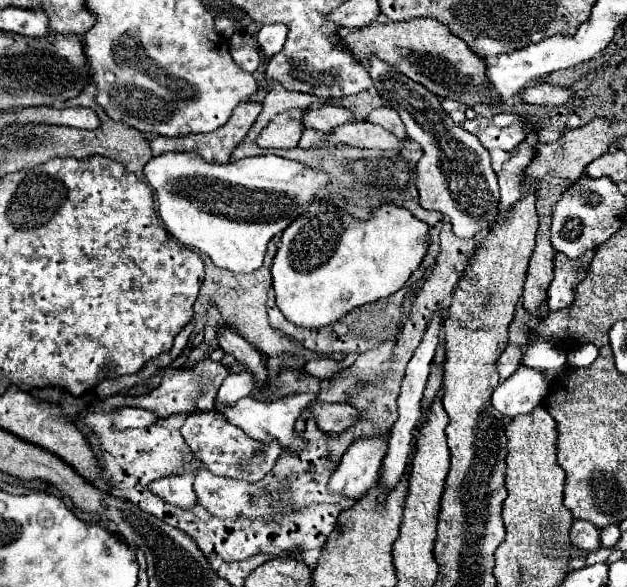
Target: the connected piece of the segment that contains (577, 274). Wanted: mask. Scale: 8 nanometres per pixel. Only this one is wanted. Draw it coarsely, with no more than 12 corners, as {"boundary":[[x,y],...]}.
{"boundary":[[593,250],[571,260],[555,256],[549,310],[569,308],[587,276]]}

